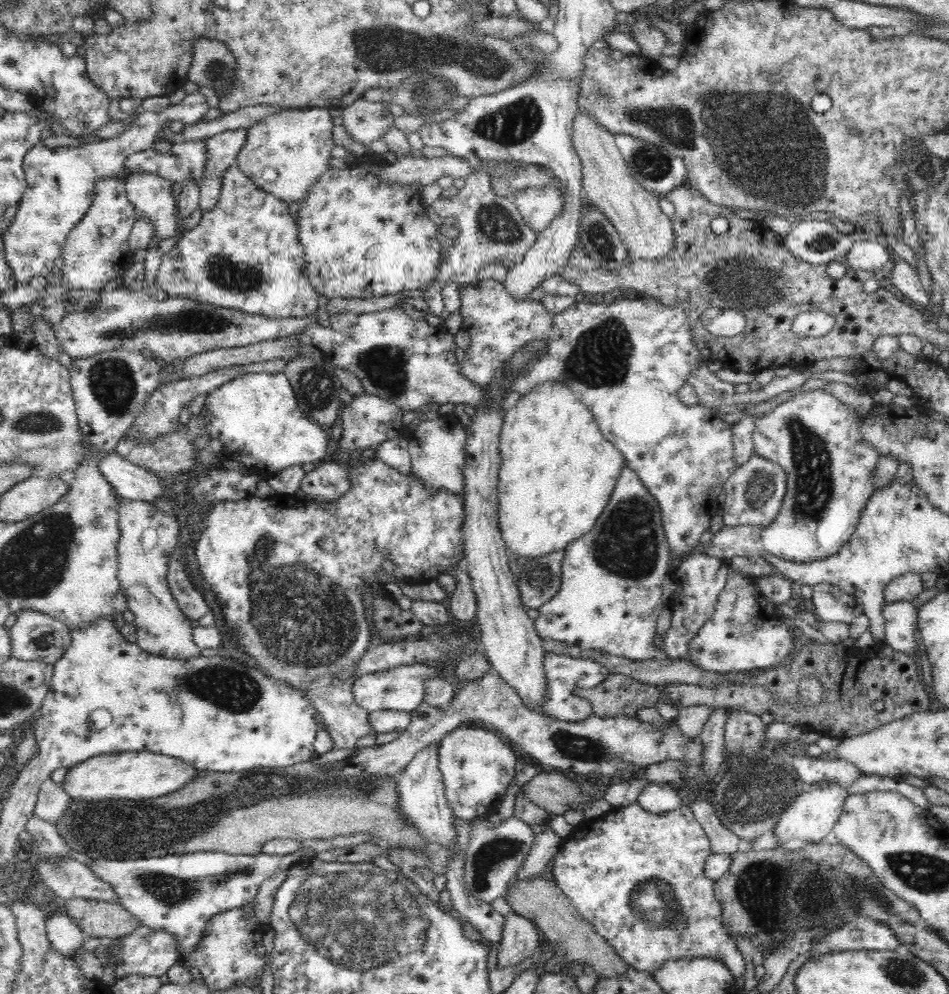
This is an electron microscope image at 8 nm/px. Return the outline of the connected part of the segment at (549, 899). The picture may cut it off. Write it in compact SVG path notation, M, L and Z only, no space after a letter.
M538 876L532 880L510 880L509 890L504 896L511 906L511 912L532 920L538 926L542 937L554 948L556 964L580 961L589 965L598 978L620 978L627 970L626 963L600 934L595 932L590 921L586 920L571 903L571 900L558 888L555 883Z

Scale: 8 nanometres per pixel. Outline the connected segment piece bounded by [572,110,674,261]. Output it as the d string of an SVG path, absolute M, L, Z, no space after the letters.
M578 110L572 123L572 140L580 157L585 200L601 210L620 233L628 248L629 259L658 260L674 250L672 219L663 213L659 195L648 192L631 175L624 157L615 143L615 135L600 126L588 112Z

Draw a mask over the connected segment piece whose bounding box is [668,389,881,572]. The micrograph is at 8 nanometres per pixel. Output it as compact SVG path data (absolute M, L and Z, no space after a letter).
M814 389L802 392L791 399L780 403L770 414L763 417L755 417L756 430L754 430L755 454L778 464L788 475L788 490L783 498L780 514L774 518L774 522L766 528L757 526L728 527L724 526L712 536L710 542L702 540L701 548L695 545L692 550L682 554L680 558L673 558L669 552L670 572L676 570L680 561L690 553L701 552L706 556L716 557L725 561L733 556L772 556L782 557L793 563L809 563L813 560L836 554L848 542L852 533L858 527L860 516L865 509L870 496L875 492L875 472L881 455L871 446L862 431L862 417L856 416L854 409L846 406L823 389Z

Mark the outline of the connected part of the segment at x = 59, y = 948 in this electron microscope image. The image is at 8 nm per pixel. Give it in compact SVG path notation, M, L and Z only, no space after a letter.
M64 911L49 914L47 920L47 936L52 948L61 955L73 958L83 946L85 936L76 921Z

